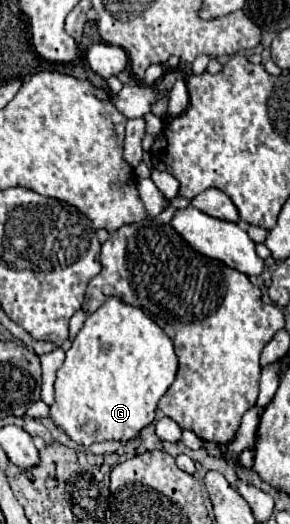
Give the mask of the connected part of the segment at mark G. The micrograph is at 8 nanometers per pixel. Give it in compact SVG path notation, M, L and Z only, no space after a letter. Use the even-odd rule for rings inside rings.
M110 296L96 312L88 314L84 326L72 340L66 360L56 374L54 390L56 404L50 408L52 422L62 428L76 444L94 444L104 440L132 440L154 420L156 404L166 394L176 378L178 358L172 340L160 326L140 308L128 306L116 296Z

